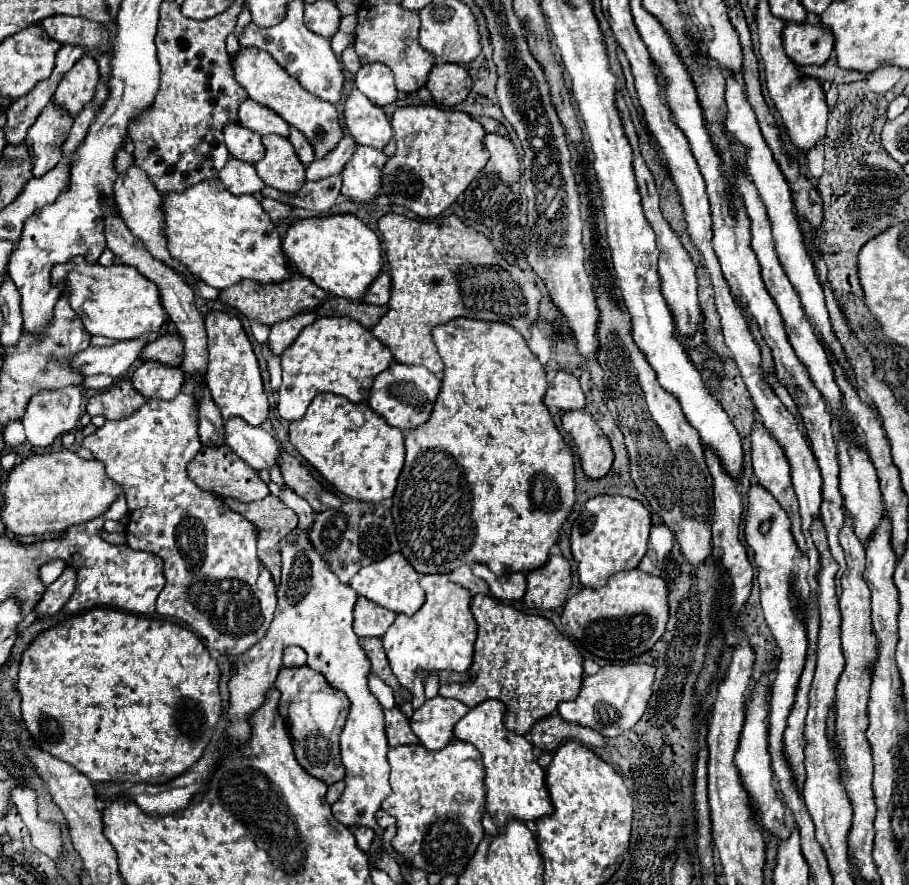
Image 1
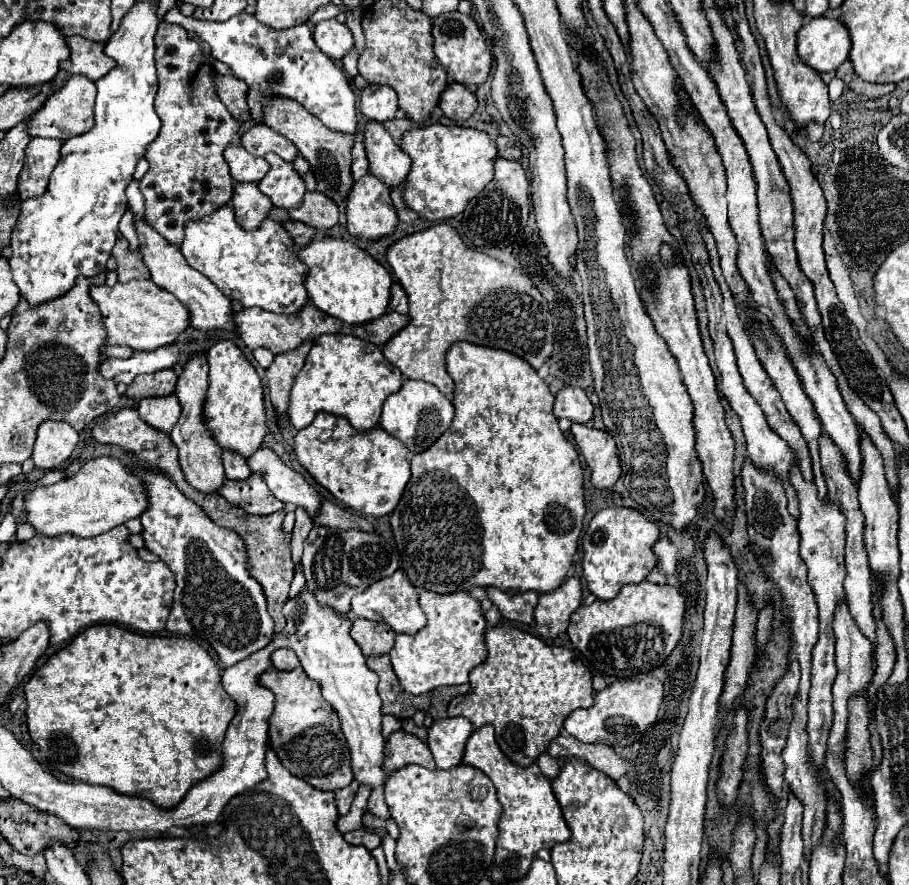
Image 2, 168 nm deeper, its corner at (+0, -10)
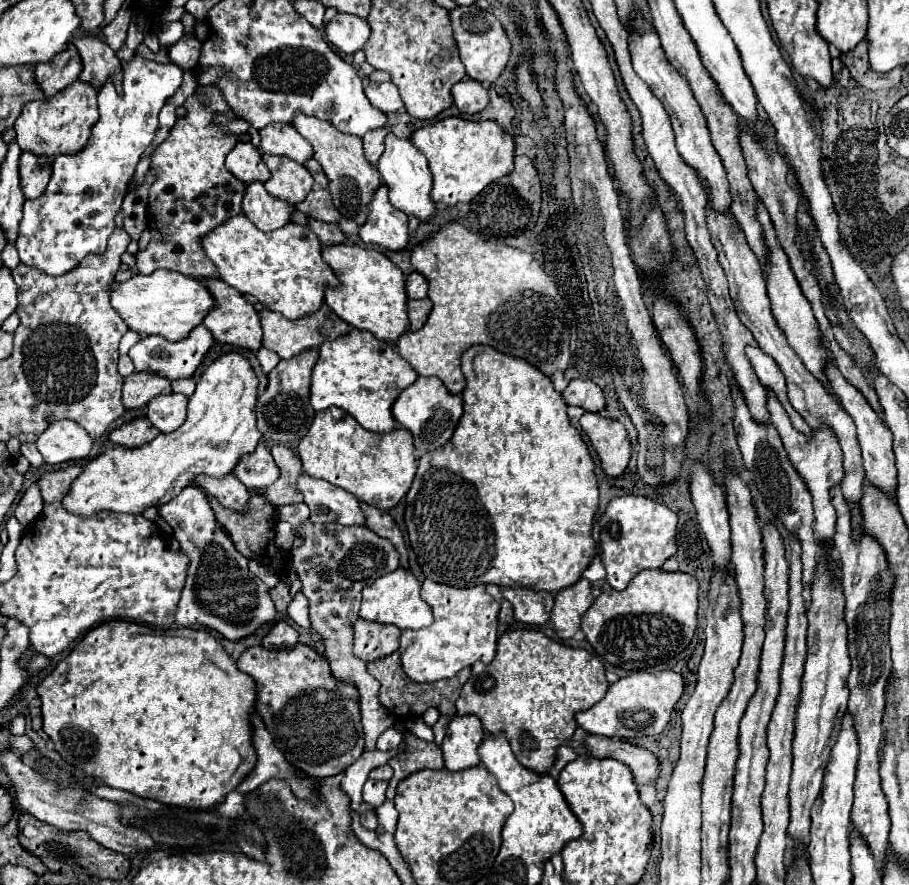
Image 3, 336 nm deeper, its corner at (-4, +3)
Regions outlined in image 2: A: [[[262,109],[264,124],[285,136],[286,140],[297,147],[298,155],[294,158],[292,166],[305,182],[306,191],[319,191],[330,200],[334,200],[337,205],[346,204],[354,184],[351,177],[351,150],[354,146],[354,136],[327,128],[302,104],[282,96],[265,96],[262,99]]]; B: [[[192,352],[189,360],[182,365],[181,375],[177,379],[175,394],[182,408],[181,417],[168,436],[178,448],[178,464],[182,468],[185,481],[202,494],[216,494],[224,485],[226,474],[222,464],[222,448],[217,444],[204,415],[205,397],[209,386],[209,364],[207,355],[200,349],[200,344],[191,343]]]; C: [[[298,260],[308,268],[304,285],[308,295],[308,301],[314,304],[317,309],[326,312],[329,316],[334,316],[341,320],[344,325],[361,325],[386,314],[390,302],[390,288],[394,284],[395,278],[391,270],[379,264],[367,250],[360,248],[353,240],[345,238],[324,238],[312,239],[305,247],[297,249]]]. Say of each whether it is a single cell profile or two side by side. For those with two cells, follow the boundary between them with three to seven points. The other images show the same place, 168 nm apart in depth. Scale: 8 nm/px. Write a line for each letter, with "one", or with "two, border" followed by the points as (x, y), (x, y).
A: two, border (298, 153), (310, 166), (315, 179), (316, 190)
B: one
C: one

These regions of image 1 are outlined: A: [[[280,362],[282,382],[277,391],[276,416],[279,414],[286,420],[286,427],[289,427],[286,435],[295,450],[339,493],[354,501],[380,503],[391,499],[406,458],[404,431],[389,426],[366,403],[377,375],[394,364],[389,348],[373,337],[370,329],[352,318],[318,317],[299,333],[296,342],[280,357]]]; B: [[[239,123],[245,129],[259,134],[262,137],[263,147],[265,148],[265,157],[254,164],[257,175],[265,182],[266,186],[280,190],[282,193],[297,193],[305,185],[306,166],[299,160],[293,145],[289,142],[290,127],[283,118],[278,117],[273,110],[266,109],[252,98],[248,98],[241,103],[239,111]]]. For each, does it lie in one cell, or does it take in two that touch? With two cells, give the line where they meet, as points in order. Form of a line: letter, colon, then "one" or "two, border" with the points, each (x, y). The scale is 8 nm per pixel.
A: two, border (365, 403), (357, 404), (342, 395), (322, 392), (310, 402), (300, 418), (287, 424)
B: two, border (262, 137), (266, 134), (274, 133), (288, 138)

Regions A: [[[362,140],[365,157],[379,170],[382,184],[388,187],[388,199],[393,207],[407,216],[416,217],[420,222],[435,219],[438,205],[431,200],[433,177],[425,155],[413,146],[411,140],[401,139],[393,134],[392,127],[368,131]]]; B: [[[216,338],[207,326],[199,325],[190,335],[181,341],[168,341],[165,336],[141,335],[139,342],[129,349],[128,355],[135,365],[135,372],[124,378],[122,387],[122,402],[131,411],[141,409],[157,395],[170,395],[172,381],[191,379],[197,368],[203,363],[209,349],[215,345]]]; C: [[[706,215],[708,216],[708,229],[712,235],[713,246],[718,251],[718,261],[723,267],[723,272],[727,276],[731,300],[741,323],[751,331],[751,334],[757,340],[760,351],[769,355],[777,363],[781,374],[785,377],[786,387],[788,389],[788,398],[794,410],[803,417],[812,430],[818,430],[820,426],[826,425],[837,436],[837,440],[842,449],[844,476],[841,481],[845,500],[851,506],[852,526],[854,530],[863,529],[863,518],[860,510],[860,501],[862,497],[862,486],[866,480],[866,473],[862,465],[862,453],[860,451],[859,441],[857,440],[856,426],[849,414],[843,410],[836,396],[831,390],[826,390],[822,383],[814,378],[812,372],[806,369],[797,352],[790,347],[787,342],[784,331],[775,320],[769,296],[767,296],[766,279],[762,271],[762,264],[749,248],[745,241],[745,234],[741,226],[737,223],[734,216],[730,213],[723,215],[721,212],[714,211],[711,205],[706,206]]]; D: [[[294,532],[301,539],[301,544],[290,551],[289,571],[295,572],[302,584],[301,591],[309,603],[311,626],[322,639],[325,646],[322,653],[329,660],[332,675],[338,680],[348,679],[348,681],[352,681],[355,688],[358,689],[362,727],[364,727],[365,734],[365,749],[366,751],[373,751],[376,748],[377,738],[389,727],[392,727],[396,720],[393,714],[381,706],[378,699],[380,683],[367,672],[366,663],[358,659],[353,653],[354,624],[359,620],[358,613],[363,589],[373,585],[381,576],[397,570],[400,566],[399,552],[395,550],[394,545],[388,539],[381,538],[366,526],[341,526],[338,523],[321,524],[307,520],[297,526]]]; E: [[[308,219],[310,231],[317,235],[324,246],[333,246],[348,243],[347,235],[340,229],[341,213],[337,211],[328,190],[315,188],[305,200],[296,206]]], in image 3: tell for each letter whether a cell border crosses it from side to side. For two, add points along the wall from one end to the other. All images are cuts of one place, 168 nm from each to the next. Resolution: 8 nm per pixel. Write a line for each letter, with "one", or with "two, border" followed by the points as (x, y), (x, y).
A: two, border (391, 133), (383, 139), (383, 149), (376, 166)
B: two, border (136, 370), (139, 372), (155, 372), (171, 382)
C: one
D: one
E: two, border (309, 218), (323, 220), (336, 224)

